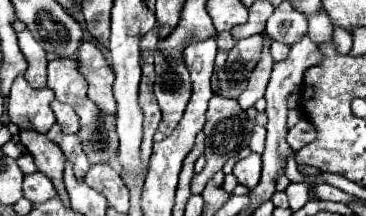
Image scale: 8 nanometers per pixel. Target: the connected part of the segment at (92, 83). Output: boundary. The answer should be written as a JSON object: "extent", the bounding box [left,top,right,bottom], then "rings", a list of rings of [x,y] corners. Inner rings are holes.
{"extent":[77,43,117,117],"rings":[[[83,43],[79,47],[77,63],[79,71],[85,75],[89,83],[89,99],[97,105],[101,115],[111,115],[111,117],[117,115],[117,101],[111,91],[115,73],[109,67],[101,49],[95,47],[93,43]]]}

